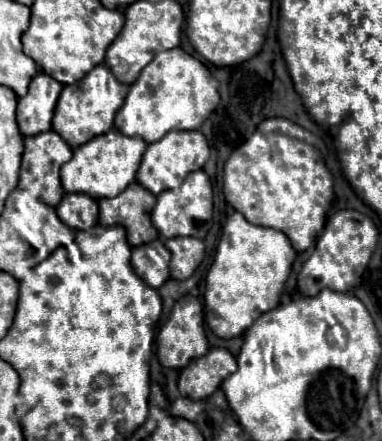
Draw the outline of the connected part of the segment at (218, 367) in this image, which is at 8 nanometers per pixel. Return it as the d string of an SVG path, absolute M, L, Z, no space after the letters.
M211 348L203 358L189 362L179 374L179 392L191 400L211 396L221 382L237 370L233 354L225 348Z

